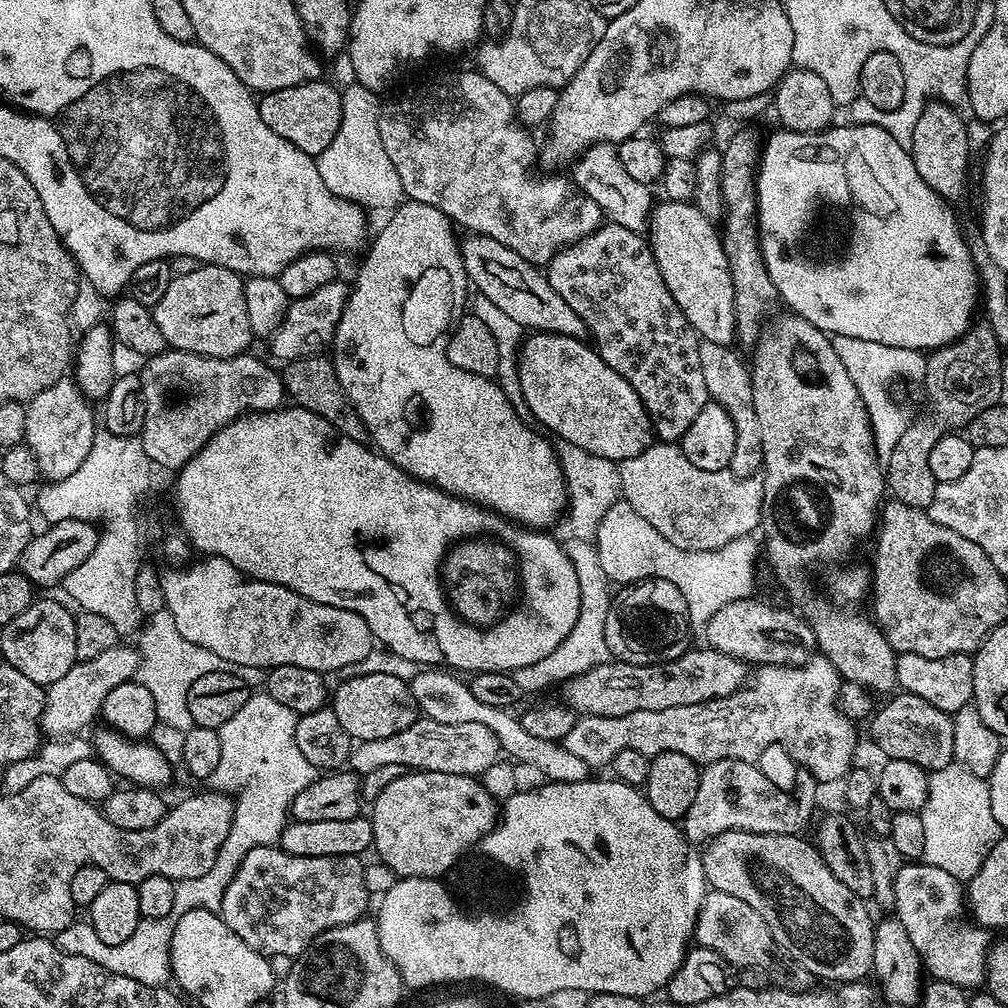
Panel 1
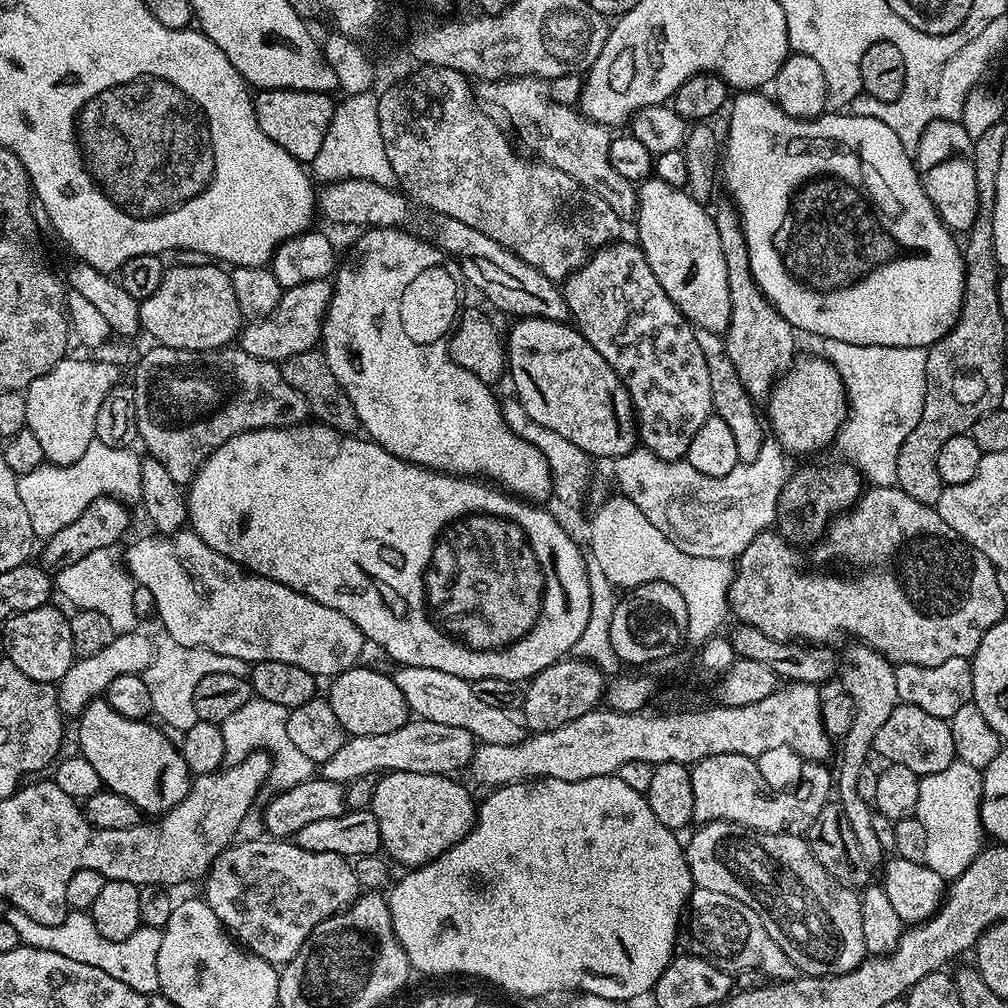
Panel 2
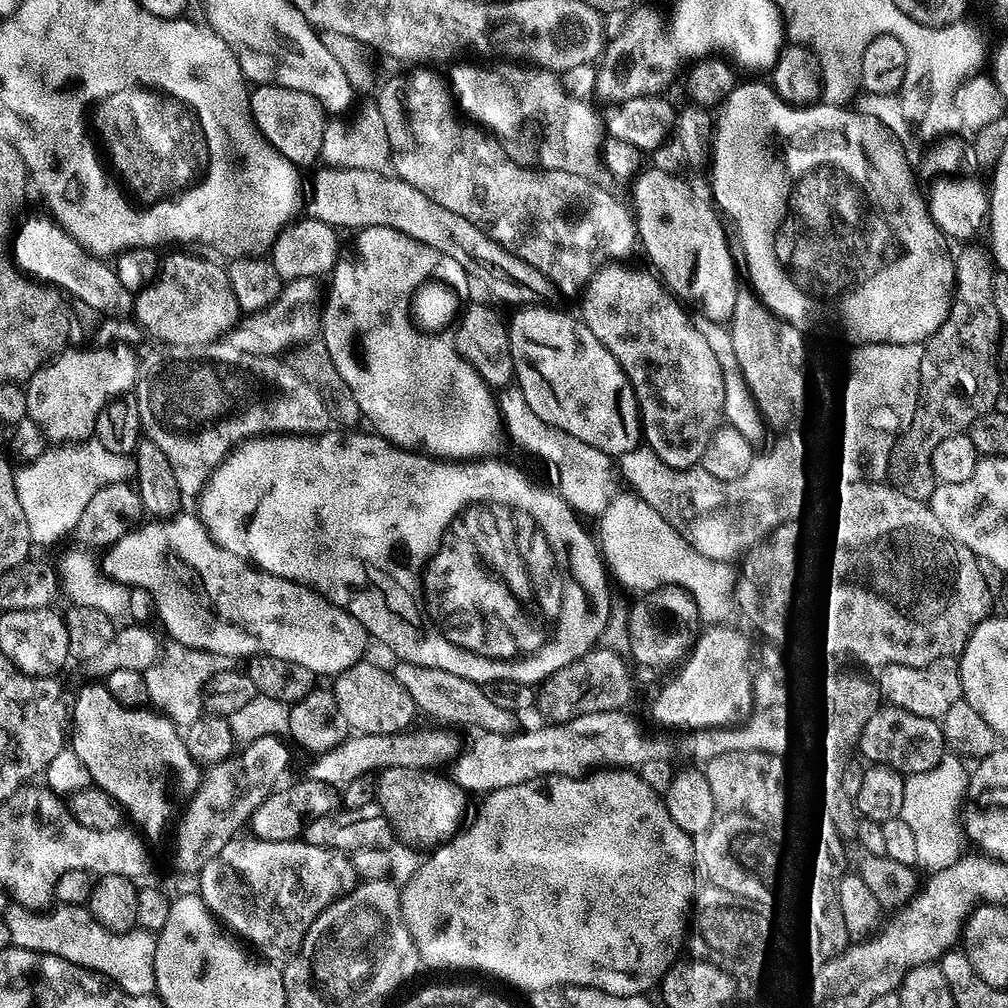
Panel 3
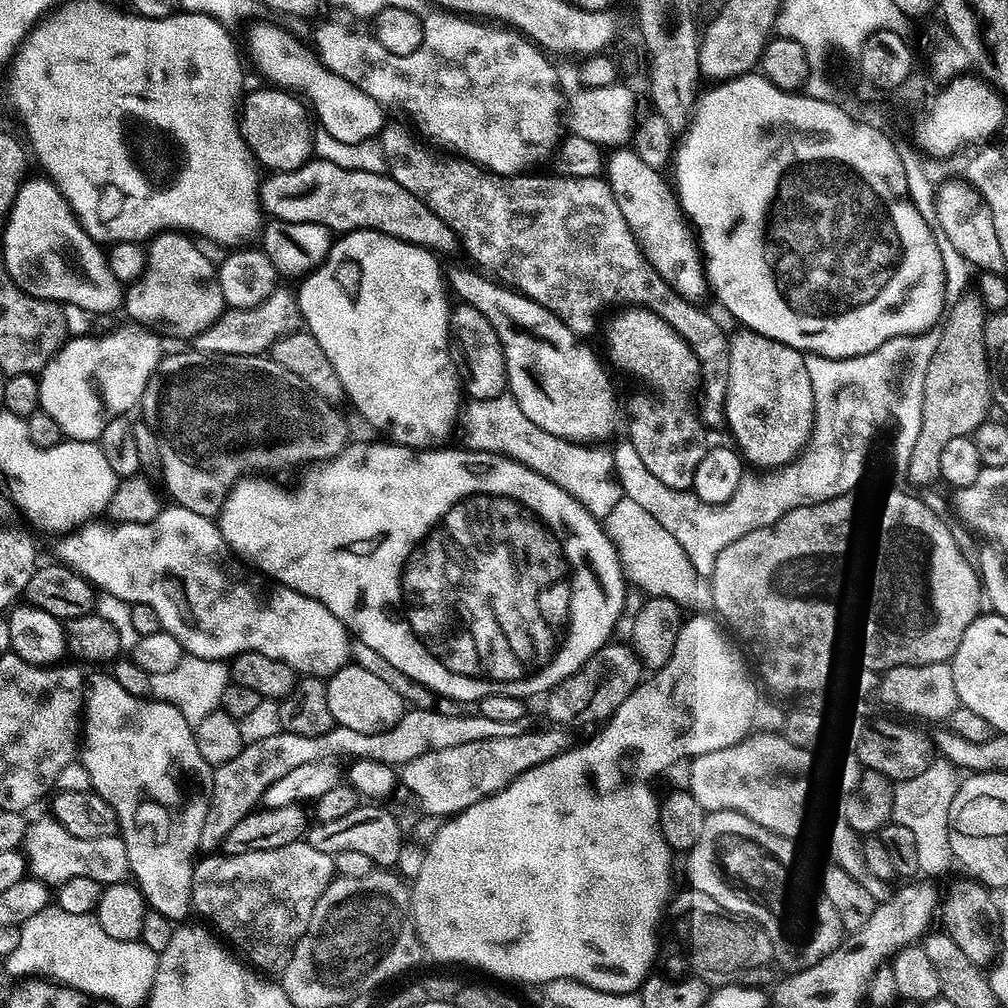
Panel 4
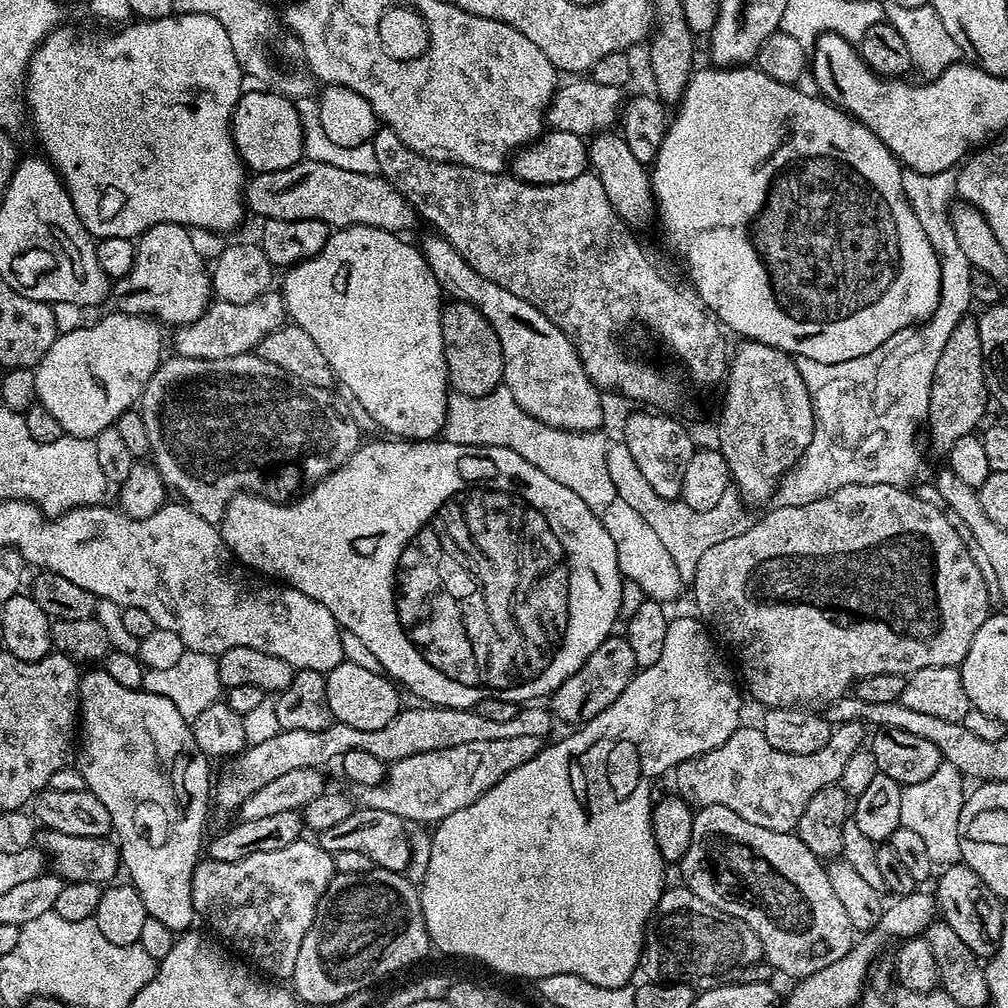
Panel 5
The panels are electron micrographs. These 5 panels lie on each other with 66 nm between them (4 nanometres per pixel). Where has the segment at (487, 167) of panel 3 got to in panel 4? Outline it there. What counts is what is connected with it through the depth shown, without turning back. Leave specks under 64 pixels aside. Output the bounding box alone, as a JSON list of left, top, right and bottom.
[378,122,729,385]

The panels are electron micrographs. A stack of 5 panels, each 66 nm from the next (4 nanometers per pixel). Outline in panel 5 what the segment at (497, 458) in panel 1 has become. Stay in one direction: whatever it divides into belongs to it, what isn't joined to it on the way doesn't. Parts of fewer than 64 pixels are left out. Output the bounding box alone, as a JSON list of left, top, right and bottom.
[282,226,450,440]

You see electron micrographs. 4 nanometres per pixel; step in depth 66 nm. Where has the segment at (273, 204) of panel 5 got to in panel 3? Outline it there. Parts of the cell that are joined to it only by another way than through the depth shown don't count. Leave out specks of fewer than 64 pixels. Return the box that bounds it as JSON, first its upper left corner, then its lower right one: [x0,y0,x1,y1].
[307,166,554,306]

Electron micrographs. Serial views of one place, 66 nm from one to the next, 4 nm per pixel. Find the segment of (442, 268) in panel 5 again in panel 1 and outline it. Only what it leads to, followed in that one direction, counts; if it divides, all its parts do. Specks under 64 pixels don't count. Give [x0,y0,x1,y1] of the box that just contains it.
[518,332,654,462]

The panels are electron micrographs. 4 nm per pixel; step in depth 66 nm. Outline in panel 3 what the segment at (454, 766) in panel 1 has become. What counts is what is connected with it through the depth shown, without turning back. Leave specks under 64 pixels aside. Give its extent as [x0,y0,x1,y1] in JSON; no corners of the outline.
[307,726,462,790]

